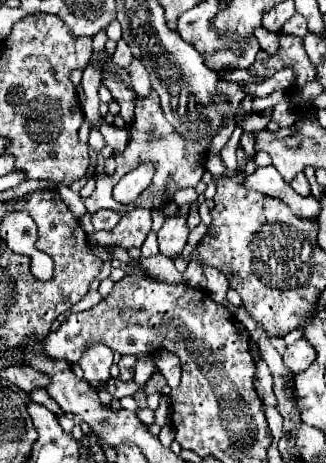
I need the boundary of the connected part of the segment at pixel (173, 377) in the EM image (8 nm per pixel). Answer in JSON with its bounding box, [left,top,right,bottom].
[153,350,179,388]

